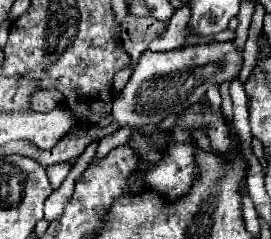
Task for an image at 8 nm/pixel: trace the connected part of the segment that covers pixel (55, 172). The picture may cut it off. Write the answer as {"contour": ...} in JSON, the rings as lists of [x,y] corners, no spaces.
{"contour":[[[64,161],[64,163],[54,163],[54,165],[46,167],[46,171],[48,171],[48,179],[50,179],[50,183],[52,183],[54,189],[60,187],[60,183],[64,181],[64,177],[68,177],[68,173],[72,171],[72,167],[74,167],[74,165],[68,163],[68,161]]]}

